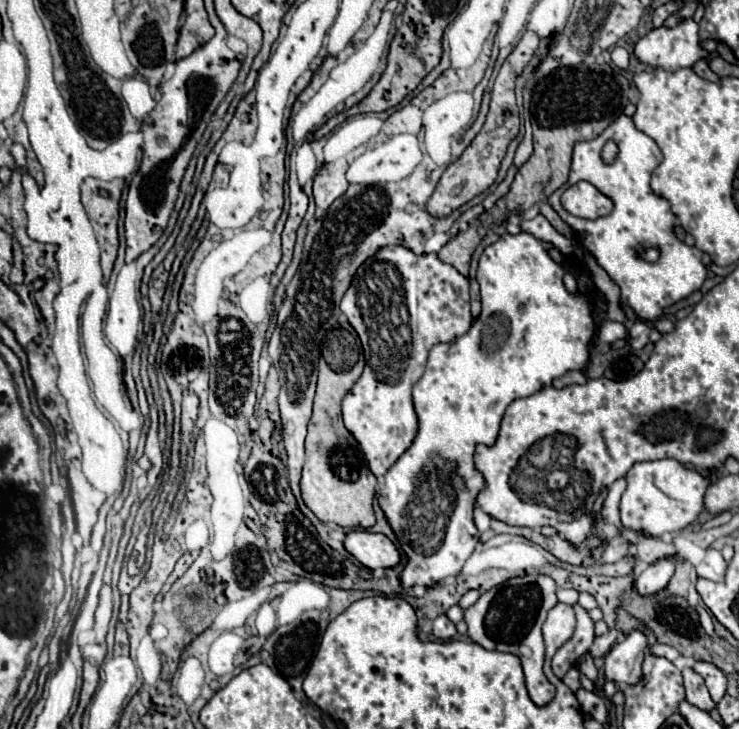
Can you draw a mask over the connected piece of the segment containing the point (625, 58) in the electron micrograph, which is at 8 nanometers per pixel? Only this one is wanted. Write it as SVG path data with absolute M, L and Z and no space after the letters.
M613 48L611 60L613 60L615 66L619 66L619 68L623 68L623 70L627 70L627 66L629 66L629 54L627 54L625 48Z

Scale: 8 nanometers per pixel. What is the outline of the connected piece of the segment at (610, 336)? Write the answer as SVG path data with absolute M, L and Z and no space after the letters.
M603 320L601 326L597 328L597 340L599 342L605 342L605 344L613 344L615 340L619 338L625 338L627 336L627 330L623 324L619 322L611 322L611 320Z

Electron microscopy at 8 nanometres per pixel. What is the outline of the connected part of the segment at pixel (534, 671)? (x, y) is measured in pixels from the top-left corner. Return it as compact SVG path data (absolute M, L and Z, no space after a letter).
M543 574L511 578L505 584L483 592L481 598L469 610L465 610L465 622L469 626L469 638L473 642L481 644L487 650L499 650L519 656L525 668L529 698L537 706L549 704L555 696L555 686L549 680L545 680L543 674L543 636L541 636L545 612L557 604L555 590L557 590L555 582Z

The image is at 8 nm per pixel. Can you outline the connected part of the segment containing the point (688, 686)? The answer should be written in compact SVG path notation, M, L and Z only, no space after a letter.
M691 666L683 668L683 682L685 682L685 692L687 692L687 702L691 702L693 706L701 710L715 708L715 702L711 700L703 678Z

